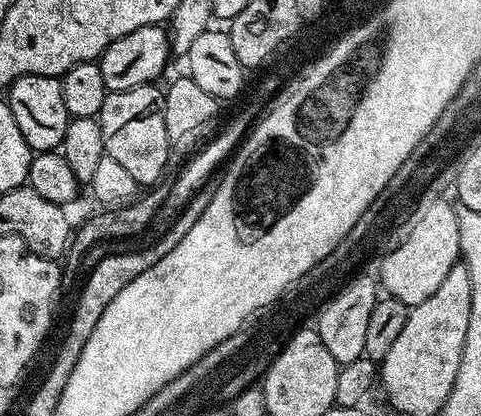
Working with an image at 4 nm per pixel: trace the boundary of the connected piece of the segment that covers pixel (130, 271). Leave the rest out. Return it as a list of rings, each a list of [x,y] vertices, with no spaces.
[[[213,183],[200,189],[187,203],[187,207],[179,215],[179,219],[175,219],[175,223],[171,223],[171,231],[167,231],[167,235],[163,235],[163,239],[159,243],[145,245],[140,247],[141,249],[133,249],[130,253],[106,252],[104,259],[92,266],[93,270],[90,271],[89,278],[86,279],[85,286],[82,287],[81,294],[77,297],[77,306],[73,309],[73,322],[69,325],[65,346],[62,347],[61,354],[58,355],[57,362],[54,363],[53,370],[50,371],[49,378],[45,381],[47,388],[60,391],[65,386],[65,380],[69,378],[69,373],[75,367],[91,331],[95,331],[95,323],[99,323],[103,311],[107,311],[111,299],[115,299],[115,295],[119,295],[119,291],[123,291],[123,287],[127,287],[127,283],[131,283],[131,279],[143,275],[143,271],[147,271],[152,265],[159,263],[159,259],[163,259],[163,255],[167,255],[167,251],[171,251],[171,247],[175,247],[175,243],[183,240],[183,235],[187,235],[187,231],[191,231],[191,227],[195,227],[199,215],[203,215],[203,211],[207,211],[207,203],[211,203],[211,199],[215,199],[216,190],[217,186]]]

